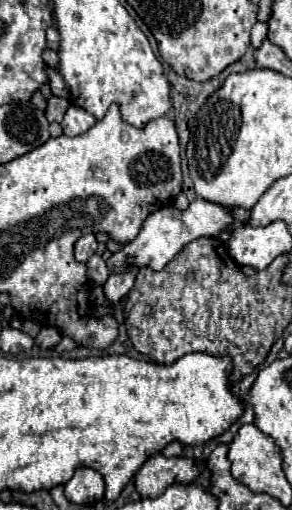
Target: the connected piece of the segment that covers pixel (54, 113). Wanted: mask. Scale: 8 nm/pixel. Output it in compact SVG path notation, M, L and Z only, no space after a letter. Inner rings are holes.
M51 97L51 99L47 101L47 111L45 111L45 115L47 115L47 119L49 119L51 123L53 123L53 121L55 121L55 123L61 123L67 107L69 107L69 101L59 99L59 97Z

